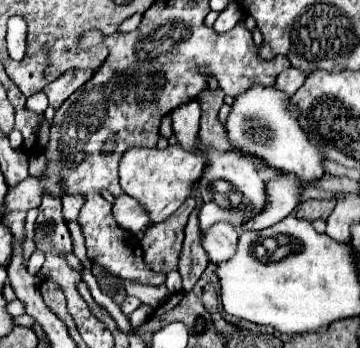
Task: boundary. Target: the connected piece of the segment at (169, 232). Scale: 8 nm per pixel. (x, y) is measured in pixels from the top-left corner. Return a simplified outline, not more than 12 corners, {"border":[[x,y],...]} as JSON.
{"border":[[186,198],[172,218],[148,226],[144,260],[154,272],[178,268],[184,226],[196,208]]}

